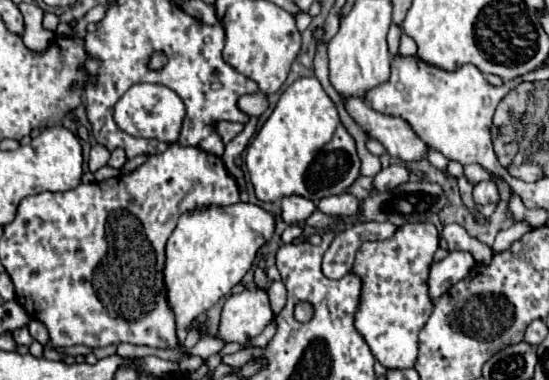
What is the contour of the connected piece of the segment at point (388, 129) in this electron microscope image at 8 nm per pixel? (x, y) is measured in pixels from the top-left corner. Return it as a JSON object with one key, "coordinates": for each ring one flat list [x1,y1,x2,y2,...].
{"coordinates":[[342,97,342,105,348,115,364,129,364,133,380,141,392,157,398,157,406,163,426,159,426,143,402,119,374,111,358,97]]}

